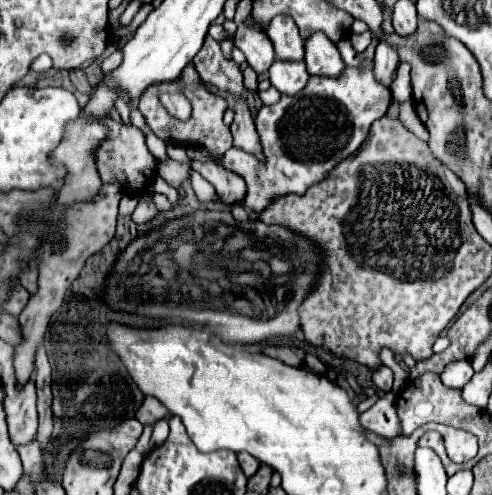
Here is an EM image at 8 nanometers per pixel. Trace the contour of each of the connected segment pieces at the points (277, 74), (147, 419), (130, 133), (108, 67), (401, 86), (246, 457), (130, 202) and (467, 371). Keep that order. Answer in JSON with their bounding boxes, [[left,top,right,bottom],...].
[[269,60,309,94],[135,396,169,426],[97,120,157,192],[101,50,121,74],[391,64,411,102],[237,452,259,478],[119,196,137,216],[441,360,473,388]]

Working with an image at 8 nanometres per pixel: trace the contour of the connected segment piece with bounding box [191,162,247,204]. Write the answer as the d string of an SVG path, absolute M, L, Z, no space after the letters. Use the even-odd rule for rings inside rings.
M193 162L191 164L193 170L197 170L207 182L211 182L217 190L217 194L221 196L221 200L225 204L233 204L233 202L241 202L245 198L245 192L247 192L247 186L245 186L245 180L219 166L217 162Z

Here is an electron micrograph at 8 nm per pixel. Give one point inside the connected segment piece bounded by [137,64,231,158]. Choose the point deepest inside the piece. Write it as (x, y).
(205, 129)

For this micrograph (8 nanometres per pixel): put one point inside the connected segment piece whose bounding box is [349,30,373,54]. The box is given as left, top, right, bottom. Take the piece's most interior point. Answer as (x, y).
(359, 41)

